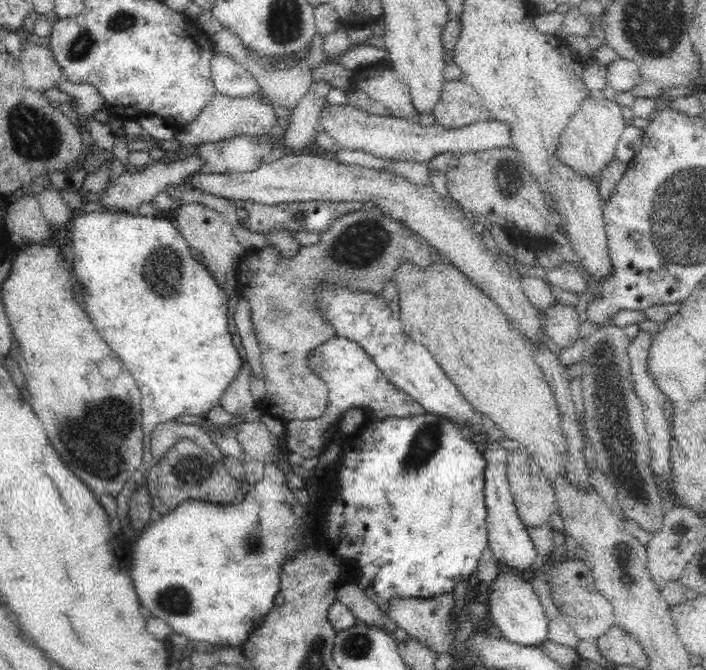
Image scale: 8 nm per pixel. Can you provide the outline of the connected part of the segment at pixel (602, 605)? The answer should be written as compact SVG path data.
M569 555L564 558L563 563L550 568L549 580L555 605L565 616L568 626L579 641L596 641L615 625L612 605L600 594L588 562Z

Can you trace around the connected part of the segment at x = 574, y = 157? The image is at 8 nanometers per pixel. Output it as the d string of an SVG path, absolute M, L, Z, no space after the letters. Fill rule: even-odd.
M593 93L580 110L570 118L562 132L554 156L556 160L575 172L580 178L599 183L602 172L616 159L616 146L623 130L628 125L626 109L621 101L608 101L600 94Z

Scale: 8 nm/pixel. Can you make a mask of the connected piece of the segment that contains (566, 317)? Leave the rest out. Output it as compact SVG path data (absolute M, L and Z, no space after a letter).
M558 303L557 306L545 308L547 313L546 330L556 346L566 350L574 342L580 339L578 333L578 315L574 306L567 306Z

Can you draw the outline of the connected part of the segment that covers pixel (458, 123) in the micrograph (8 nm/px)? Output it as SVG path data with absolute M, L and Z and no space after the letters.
M447 80L444 83L442 98L433 114L436 122L447 129L457 129L486 116L478 93L461 80Z

